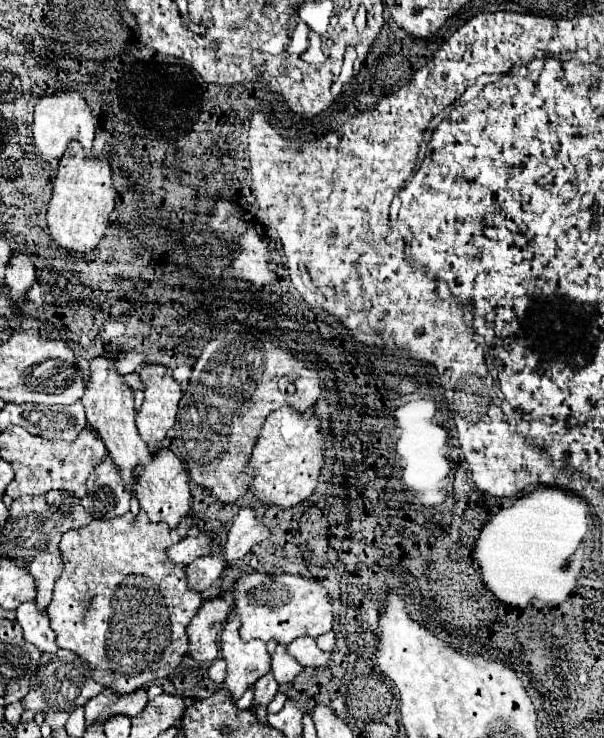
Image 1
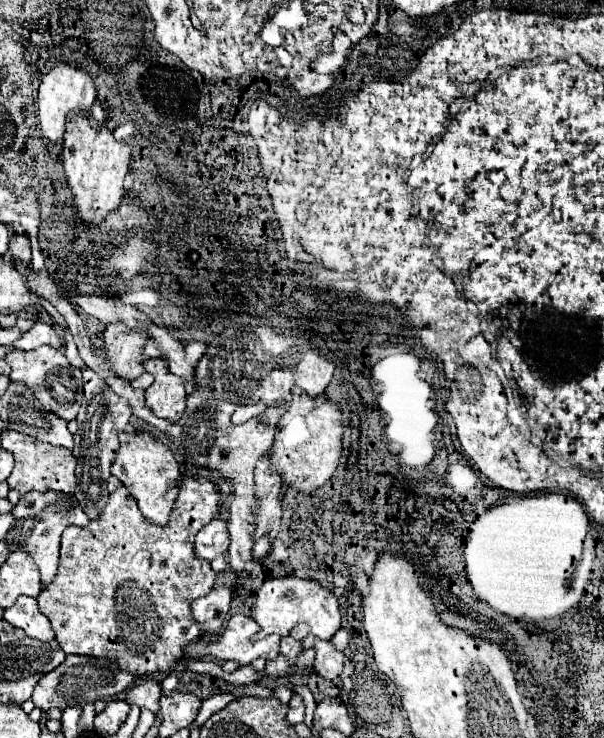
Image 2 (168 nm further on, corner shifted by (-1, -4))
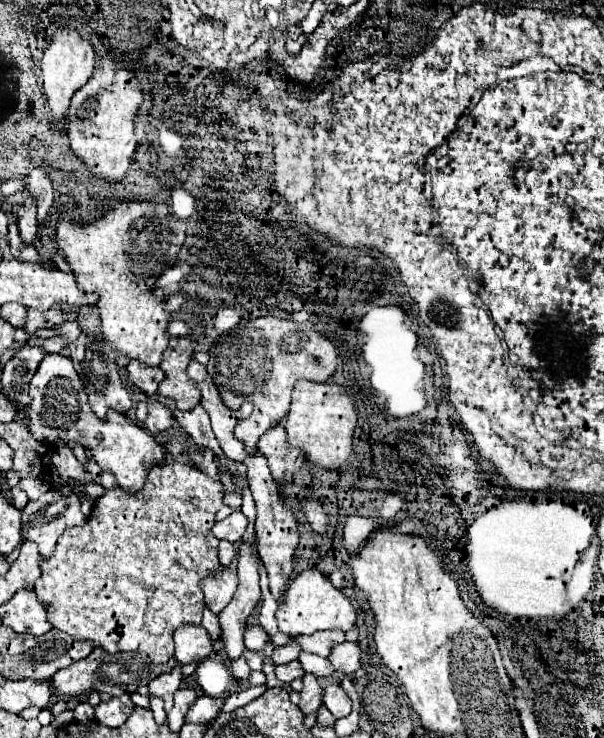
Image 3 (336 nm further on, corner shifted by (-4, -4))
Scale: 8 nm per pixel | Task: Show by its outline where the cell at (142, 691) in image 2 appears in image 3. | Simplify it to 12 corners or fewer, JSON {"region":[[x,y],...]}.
{"region":[[182,664],[148,684],[150,694],[164,700],[166,712],[180,688]]}

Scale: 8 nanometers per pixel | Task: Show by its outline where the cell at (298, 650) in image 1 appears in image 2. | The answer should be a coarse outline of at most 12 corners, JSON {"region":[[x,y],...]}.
{"region":[[315,640],[315,672],[333,680],[343,654],[331,642]]}

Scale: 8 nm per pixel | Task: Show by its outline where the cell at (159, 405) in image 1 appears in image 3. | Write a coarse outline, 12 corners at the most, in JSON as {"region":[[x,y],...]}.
{"region":[[192,336],[170,338],[160,368],[158,394],[180,410],[200,404],[200,390],[188,378],[194,358]]}

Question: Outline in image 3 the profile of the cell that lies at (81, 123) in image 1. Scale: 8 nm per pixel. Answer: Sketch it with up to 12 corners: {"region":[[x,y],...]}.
{"region":[[60,26],[44,50],[50,110],[68,114],[88,82],[96,52],[74,28]]}

